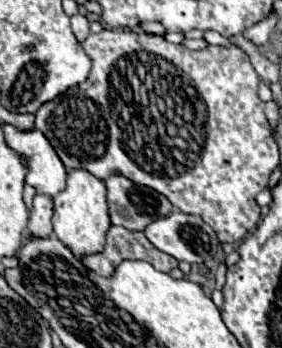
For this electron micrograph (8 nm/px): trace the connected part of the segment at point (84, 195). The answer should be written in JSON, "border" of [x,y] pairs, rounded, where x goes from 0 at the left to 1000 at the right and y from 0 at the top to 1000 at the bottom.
{"border":[[[248,489],[234,511],[234,546],[191,563],[191,667],[206,690],[270,736],[319,736],[369,718],[376,667],[397,649],[376,586],[369,523],[312,500],[305,489]]]}

